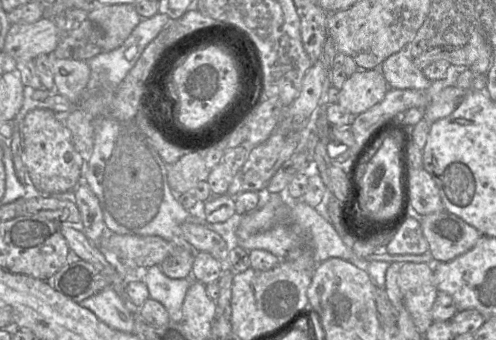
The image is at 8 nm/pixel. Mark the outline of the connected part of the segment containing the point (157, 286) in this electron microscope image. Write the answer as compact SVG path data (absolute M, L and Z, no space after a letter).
M159 265L144 270L144 283L150 298L160 302L172 321L179 322L182 317L182 305L192 277L172 279L166 276Z

